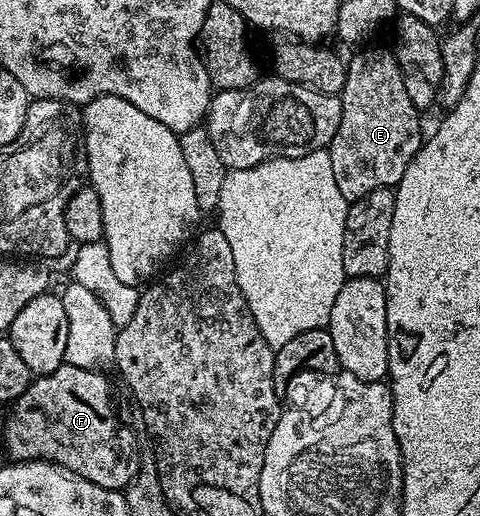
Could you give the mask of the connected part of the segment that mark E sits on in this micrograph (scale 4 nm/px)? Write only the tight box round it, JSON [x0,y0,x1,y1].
[327,47,423,201]

